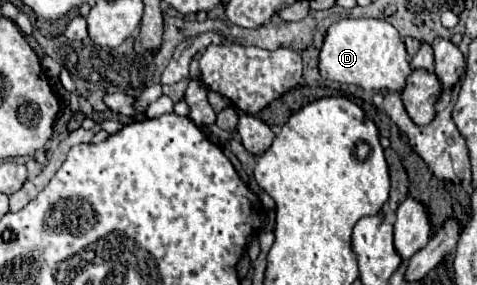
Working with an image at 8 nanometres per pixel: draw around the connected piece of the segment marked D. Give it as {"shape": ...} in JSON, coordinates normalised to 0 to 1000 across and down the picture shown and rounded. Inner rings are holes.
{"shape":[[[715,67],[681,109],[677,165],[669,179],[669,256],[677,277],[706,291],[732,291],[761,312],[820,312],[845,319],[853,270],[862,263],[853,221],[853,179],[832,102],[799,67]]]}

